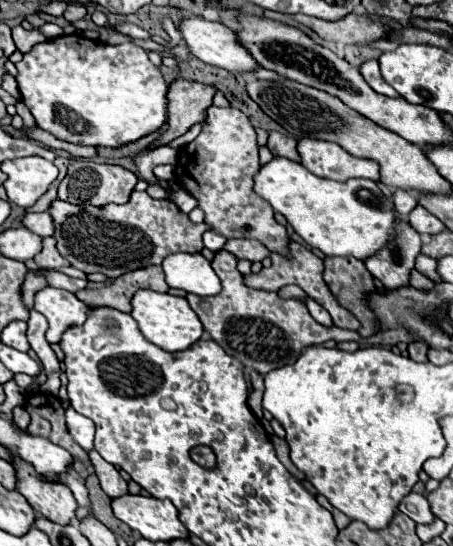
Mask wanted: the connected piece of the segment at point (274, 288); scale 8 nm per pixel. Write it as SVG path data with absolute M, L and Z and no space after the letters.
M290 242L290 252L292 252L292 258L284 258L284 256L278 256L278 254L270 254L270 260L272 260L272 266L270 268L264 268L262 272L258 274L248 274L244 276L244 284L248 288L254 288L254 290L266 290L266 292L278 292L284 284L298 284L312 300L316 300L320 306L324 306L328 310L328 314L332 316L334 320L334 326L338 328L348 328L348 330L358 330L360 324L358 320L354 320L354 316L350 316L350 312L346 312L346 308L342 308L332 292L326 288L326 282L322 280L322 260L318 256L314 256L308 248L304 248L302 244L298 242Z

